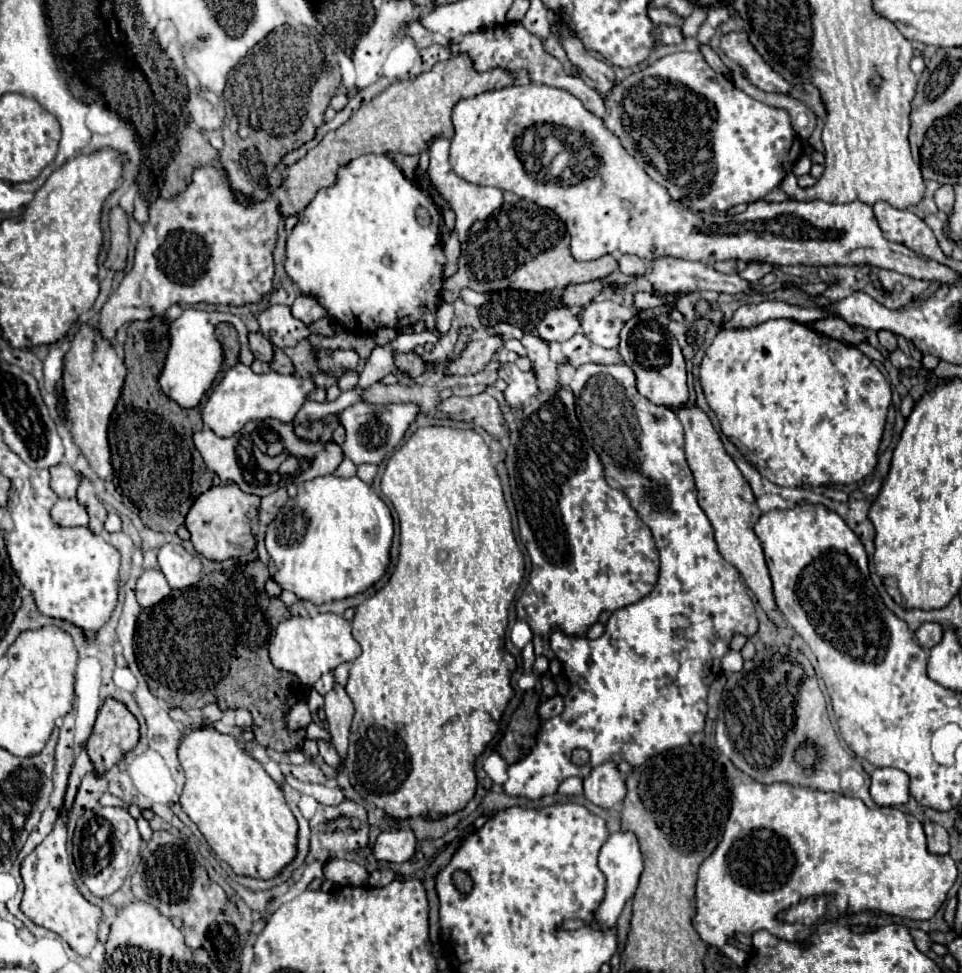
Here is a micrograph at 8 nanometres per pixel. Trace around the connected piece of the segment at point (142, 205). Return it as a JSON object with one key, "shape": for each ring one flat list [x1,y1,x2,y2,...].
{"shape":[[138,195,134,202,135,211,133,214,134,219,139,224,144,224,148,220,148,207,147,203,143,200,143,198]]}

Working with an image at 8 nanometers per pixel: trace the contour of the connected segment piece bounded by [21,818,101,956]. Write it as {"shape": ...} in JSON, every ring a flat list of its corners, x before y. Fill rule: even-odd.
{"shape":[[57,818,53,832,21,862,21,878,25,884,21,912,35,924,59,934,77,954,87,956,97,944,97,926,101,910,89,904,77,890,67,856,67,820]]}

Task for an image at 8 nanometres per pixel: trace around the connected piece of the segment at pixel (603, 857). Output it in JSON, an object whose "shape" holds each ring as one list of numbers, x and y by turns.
{"shape":[[633,832,611,834,599,850,599,868,607,878,607,894,605,894,605,900,601,902,601,906,595,910,591,926,597,930,609,930,609,928,615,928,617,916,621,914,625,902,633,896,637,882,639,882,639,876,643,872,643,858,641,858,635,834]]}

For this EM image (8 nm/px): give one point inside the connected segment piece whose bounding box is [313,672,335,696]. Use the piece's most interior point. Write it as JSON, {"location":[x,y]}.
{"location":[325,683]}

